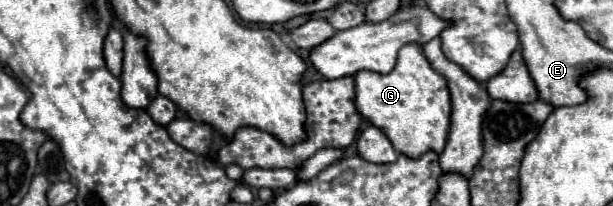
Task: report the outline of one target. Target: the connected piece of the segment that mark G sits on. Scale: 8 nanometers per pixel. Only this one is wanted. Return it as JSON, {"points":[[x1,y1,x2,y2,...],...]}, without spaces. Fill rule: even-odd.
{"points":[[414,43,398,51,396,67,382,75,374,71,358,71,356,81,356,109,358,113,390,139,394,149,402,155,422,155,422,151,442,151,450,127,450,93,446,79,438,75,422,49]]}

